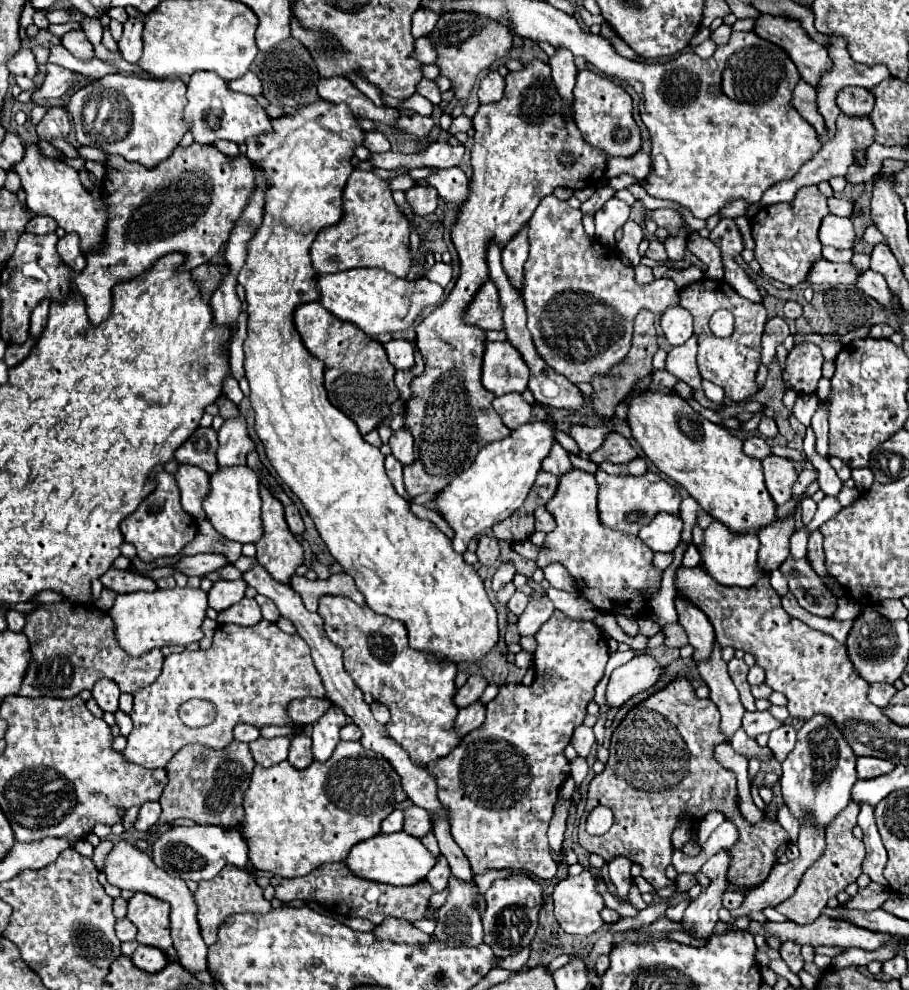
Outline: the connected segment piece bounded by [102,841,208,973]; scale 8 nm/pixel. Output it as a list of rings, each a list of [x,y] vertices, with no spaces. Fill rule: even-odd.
[[[118,841],[114,845],[114,849],[106,855],[104,867],[102,871],[108,877],[108,883],[120,887],[120,889],[130,889],[130,891],[146,891],[148,895],[154,895],[162,901],[168,901],[172,905],[172,913],[170,913],[170,923],[172,923],[172,939],[174,939],[174,947],[178,951],[180,957],[180,965],[186,967],[186,971],[190,973],[198,973],[202,969],[206,969],[206,943],[200,937],[200,929],[198,929],[198,921],[196,921],[196,903],[192,899],[192,891],[186,887],[186,883],[178,877],[168,875],[166,871],[162,871],[160,867],[156,867],[156,863],[152,861],[152,857],[148,857],[144,851],[140,851],[138,847],[134,847],[128,841]]]

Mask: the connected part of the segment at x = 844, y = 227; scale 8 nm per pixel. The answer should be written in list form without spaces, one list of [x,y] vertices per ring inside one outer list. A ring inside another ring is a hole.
[[[826,215],[820,225],[820,241],[824,245],[832,245],[836,249],[852,249],[854,245],[854,227],[850,219],[842,219],[836,215]]]

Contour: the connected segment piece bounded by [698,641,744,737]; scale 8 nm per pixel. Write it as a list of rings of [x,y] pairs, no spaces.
[[[714,641],[714,649],[712,649],[710,657],[706,661],[698,663],[698,671],[700,671],[702,679],[706,681],[706,685],[710,687],[710,699],[716,703],[716,707],[722,713],[722,721],[720,721],[722,733],[732,737],[736,733],[736,729],[740,727],[744,707],[740,703],[738,689],[728,675],[728,667],[720,655],[720,649],[722,647],[718,645],[718,641]]]

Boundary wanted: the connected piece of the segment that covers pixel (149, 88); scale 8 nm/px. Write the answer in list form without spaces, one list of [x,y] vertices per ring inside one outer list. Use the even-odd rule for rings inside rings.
[[[114,73],[78,89],[66,109],[72,115],[74,133],[80,145],[90,145],[102,149],[104,153],[122,155],[124,159],[144,167],[156,167],[162,159],[170,157],[174,147],[188,131],[184,121],[184,107],[186,83],[178,77],[150,79]],[[104,97],[110,99],[108,119],[100,119],[98,115]]]

